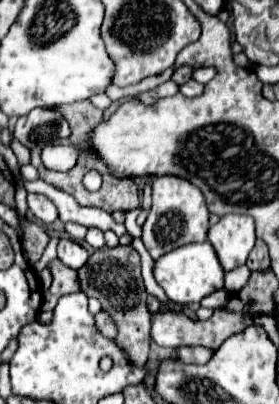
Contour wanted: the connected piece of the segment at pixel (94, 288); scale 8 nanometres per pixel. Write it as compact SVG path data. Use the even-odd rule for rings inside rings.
M116 246L108 250L96 250L86 266L78 270L80 284L86 296L94 296L102 302L102 310L108 312L118 324L116 342L128 352L136 366L144 366L150 346L150 310L146 308L146 288L140 274L140 254L132 246Z

